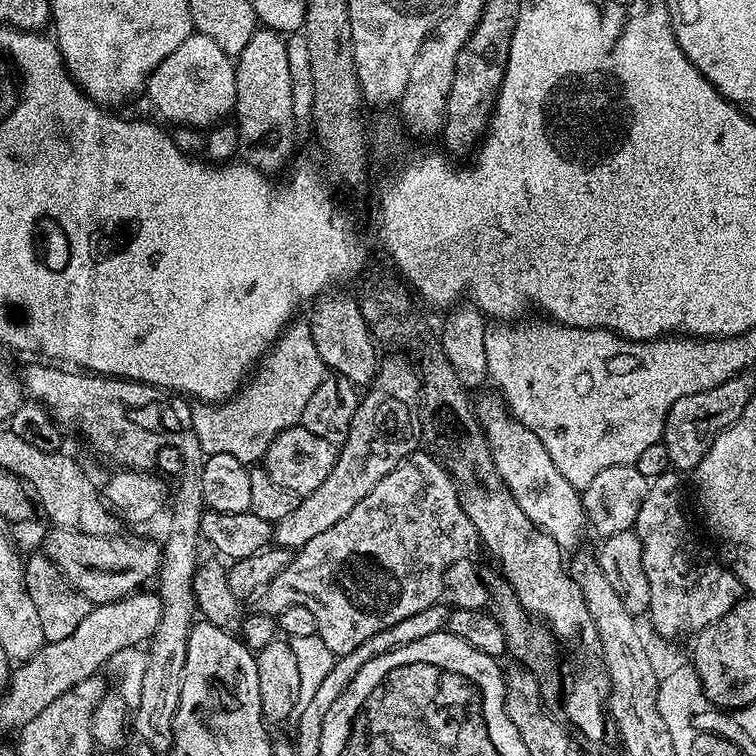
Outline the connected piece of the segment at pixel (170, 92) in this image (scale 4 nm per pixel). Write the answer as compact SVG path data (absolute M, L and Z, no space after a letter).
M193 31L192 35L170 54L170 58L162 58L158 66L150 74L146 97L169 120L172 126L188 125L199 130L208 130L233 115L236 106L236 65L233 57L227 56L206 34Z

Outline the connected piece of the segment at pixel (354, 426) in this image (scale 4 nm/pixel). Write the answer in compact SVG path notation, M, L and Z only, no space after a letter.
M396 355L400 356L388 356L385 360L383 357L379 361L376 377L367 385L365 392L368 393L361 398L356 412L354 408L351 413L348 433L343 444L339 445L334 466L330 474L326 474L326 482L322 482L318 490L310 490L310 494L299 497L294 510L290 510L286 518L274 525L271 543L275 547L299 550L306 546L306 542L310 542L310 538L318 538L318 534L323 534L325 530L330 530L330 526L342 522L342 518L346 518L346 514L350 514L350 510L354 510L354 506L358 506L358 502L362 502L362 498L366 498L366 494L370 494L370 490L374 490L374 486L378 486L378 482L382 482L382 478L386 478L386 474L390 474L394 466L398 466L398 462L421 447L420 374L417 365L407 355Z

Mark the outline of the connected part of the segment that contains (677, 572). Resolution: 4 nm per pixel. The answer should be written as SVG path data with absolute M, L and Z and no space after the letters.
M669 470L649 483L634 529L642 544L646 582L650 582L650 606L646 616L652 619L653 630L668 640L684 636L687 632L695 634L702 631L718 622L722 614L742 599L740 579L722 563L713 549L712 553L700 541L699 534L692 529L680 501L679 479L681 477L675 471Z

